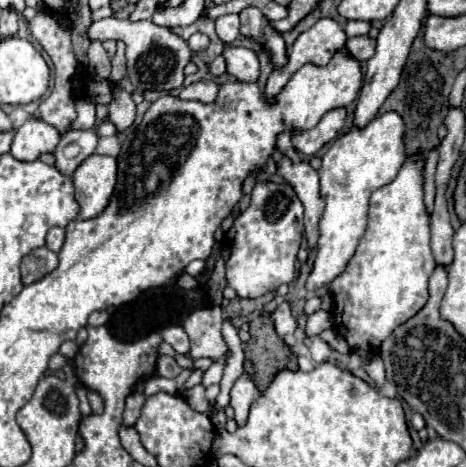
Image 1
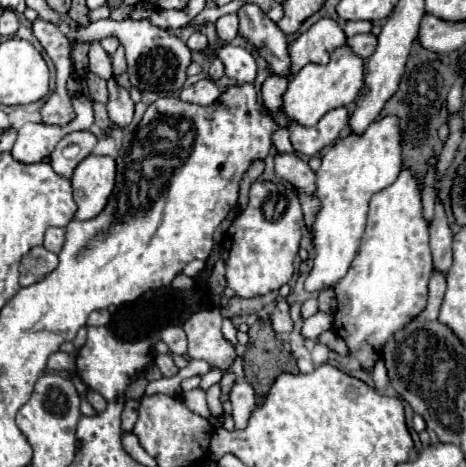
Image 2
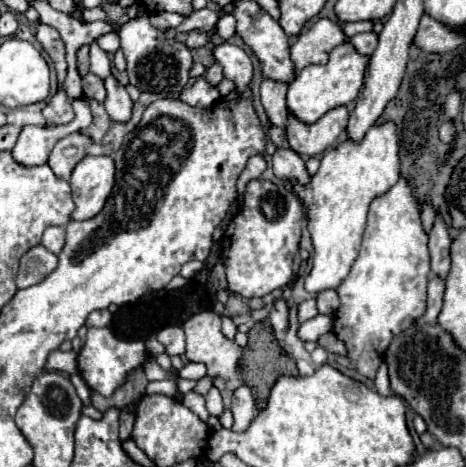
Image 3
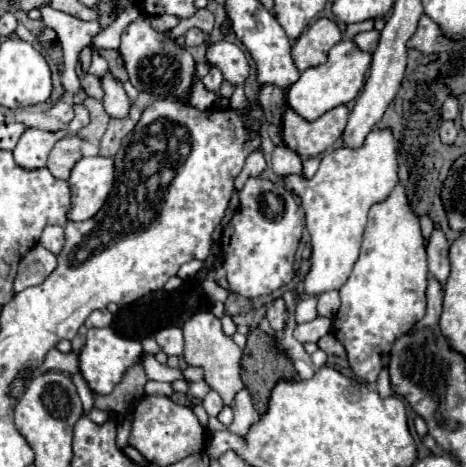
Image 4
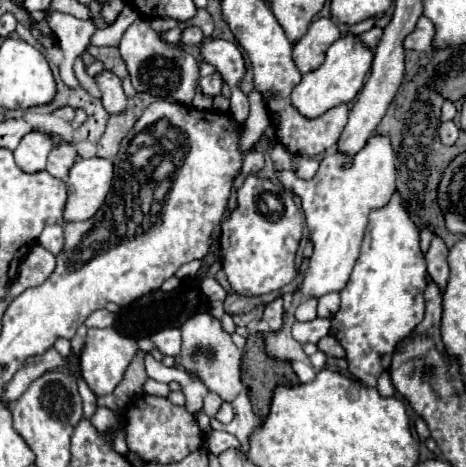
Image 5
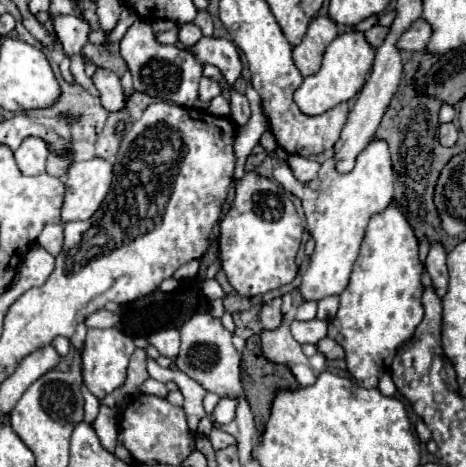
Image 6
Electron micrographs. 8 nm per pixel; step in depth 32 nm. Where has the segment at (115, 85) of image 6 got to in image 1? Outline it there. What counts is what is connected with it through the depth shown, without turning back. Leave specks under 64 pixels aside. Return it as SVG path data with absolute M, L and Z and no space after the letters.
M114 88L112 102L108 104L108 114L112 124L116 126L116 132L118 134L126 132L134 124L134 118L136 118L136 104L132 96L122 88Z

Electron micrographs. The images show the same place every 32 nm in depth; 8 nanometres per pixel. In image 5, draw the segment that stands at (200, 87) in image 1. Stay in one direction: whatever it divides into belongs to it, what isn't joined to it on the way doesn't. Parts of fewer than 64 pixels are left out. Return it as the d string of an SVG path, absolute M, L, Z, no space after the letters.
M198 88L196 94L194 94L194 100L192 100L192 106L200 108L200 110L210 110L212 108L212 100L214 100L214 96L206 96L202 92L202 88Z

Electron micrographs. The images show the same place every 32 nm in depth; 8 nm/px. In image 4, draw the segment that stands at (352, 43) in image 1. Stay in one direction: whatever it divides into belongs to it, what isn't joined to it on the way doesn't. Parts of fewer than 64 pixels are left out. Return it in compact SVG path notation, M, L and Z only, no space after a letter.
M370 30L370 32L362 32L362 34L358 34L358 36L354 38L354 42L356 42L356 46L358 46L362 52L372 54L372 52L376 50L378 38L380 38L380 34L378 34L376 30Z

